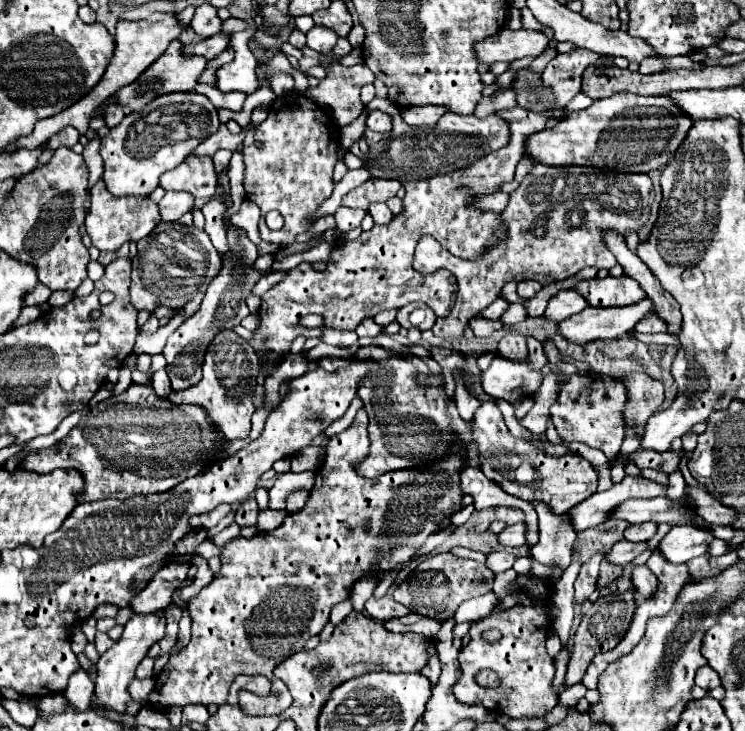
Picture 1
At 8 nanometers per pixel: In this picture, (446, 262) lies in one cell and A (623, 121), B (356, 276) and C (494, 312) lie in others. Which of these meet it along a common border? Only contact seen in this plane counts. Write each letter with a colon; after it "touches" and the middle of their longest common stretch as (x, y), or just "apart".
A: touches (591, 166)
B: touches (414, 252)
C: touches (488, 306)

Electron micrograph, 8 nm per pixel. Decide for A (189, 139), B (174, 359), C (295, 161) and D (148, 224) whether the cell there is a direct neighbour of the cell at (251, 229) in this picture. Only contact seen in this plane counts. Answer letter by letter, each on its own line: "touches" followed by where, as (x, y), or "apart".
A: apart
B: touches (243, 230)
C: touches (259, 216)
D: apart

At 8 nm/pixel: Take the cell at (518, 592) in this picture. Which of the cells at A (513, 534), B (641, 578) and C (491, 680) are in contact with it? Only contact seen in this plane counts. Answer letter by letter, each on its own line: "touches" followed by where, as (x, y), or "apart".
A: apart
B: apart
C: touches (484, 686)

